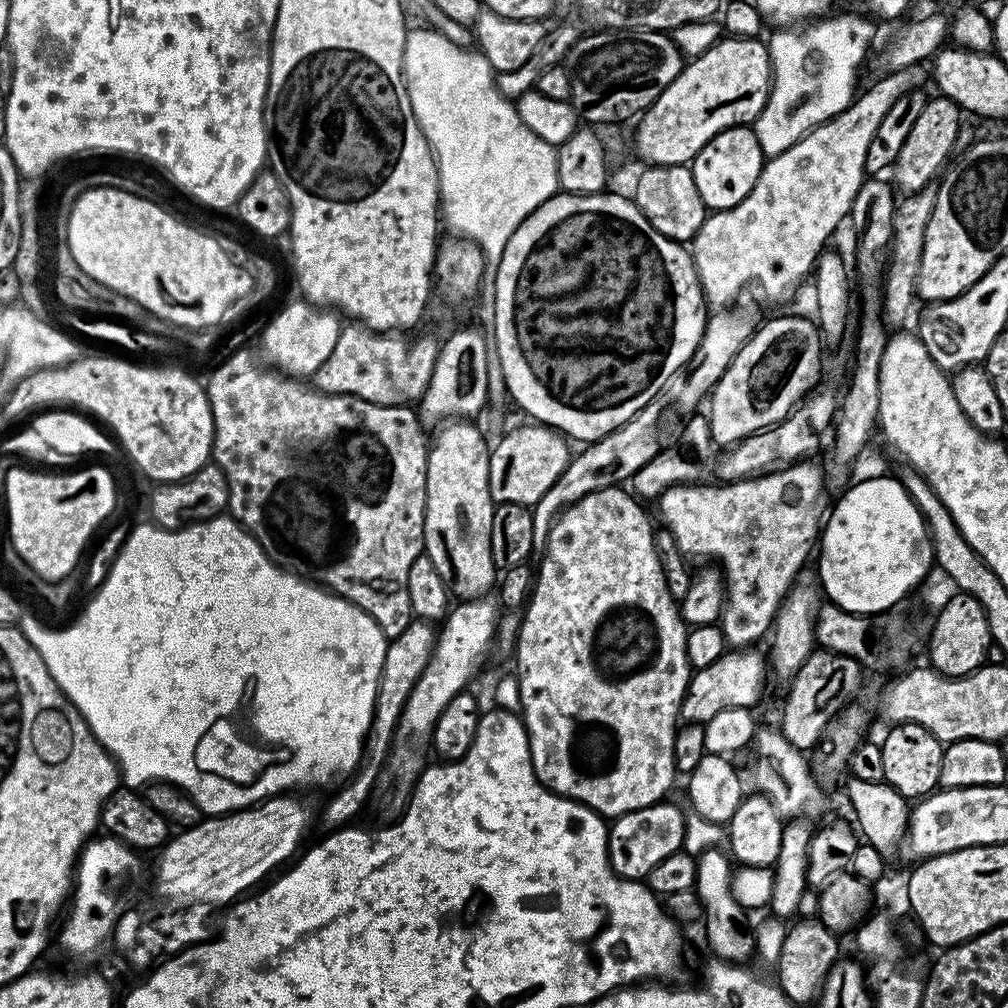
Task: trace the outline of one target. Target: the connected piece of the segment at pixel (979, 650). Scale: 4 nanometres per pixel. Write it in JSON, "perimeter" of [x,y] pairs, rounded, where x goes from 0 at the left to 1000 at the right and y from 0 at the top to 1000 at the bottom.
{"perimeter":[[[951,585],[928,608],[929,616],[923,619],[923,634],[919,639],[924,662],[936,671],[960,671],[976,662],[980,643],[986,639],[978,607],[970,595]]]}

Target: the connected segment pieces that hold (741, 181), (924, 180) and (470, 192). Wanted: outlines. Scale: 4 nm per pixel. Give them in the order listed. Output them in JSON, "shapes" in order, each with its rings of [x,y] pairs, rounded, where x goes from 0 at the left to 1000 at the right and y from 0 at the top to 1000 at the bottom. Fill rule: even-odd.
{"shapes":[[[[727,125],[700,141],[700,145],[696,145],[694,152],[688,157],[685,166],[699,207],[727,206],[736,200],[736,196],[740,196],[740,192],[744,192],[760,162],[760,154],[754,148],[752,136],[754,135],[745,126]]],[[[929,93],[926,96],[926,99],[910,113],[909,120],[906,121],[901,136],[894,141],[893,152],[889,155],[889,183],[897,192],[912,190],[914,187],[930,178],[931,172],[941,162],[945,154],[944,146],[947,145],[948,134],[952,131],[954,109],[938,95]]],[[[413,26],[408,29],[401,37],[401,83],[405,87],[407,105],[411,109],[413,119],[417,122],[417,127],[421,130],[421,135],[425,138],[425,143],[429,146],[429,153],[433,156],[433,170],[437,177],[437,202],[438,203],[438,218],[449,226],[453,235],[461,238],[469,238],[480,250],[485,259],[495,259],[500,251],[502,240],[510,232],[510,228],[524,213],[533,206],[538,200],[542,200],[548,194],[553,193],[556,187],[554,169],[552,168],[553,148],[546,141],[539,138],[523,127],[518,121],[516,114],[512,112],[511,102],[496,92],[496,87],[492,84],[493,76],[486,65],[486,62],[475,50],[469,50],[459,44],[446,42],[438,34],[420,26]]]]}

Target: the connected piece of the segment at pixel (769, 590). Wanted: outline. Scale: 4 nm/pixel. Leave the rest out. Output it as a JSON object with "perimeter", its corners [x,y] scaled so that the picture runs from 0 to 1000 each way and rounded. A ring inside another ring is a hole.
{"perimeter":[[[800,459],[778,462],[750,475],[725,479],[715,483],[715,488],[706,484],[670,482],[654,492],[658,523],[671,535],[676,549],[684,553],[707,552],[718,563],[720,602],[712,622],[727,644],[741,644],[749,640],[746,639],[749,635],[763,630],[775,595],[799,563],[798,555],[805,548],[807,551],[812,536],[810,504],[791,496],[792,488],[812,470],[811,463],[809,466]]]}

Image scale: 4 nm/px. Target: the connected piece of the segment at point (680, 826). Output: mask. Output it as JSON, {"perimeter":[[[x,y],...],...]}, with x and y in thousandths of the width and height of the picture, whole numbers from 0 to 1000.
{"perimeter":[[[663,797],[646,798],[606,814],[607,822],[601,825],[601,837],[603,833],[603,853],[612,870],[638,874],[655,856],[679,841],[680,807],[675,807],[673,799]]]}

